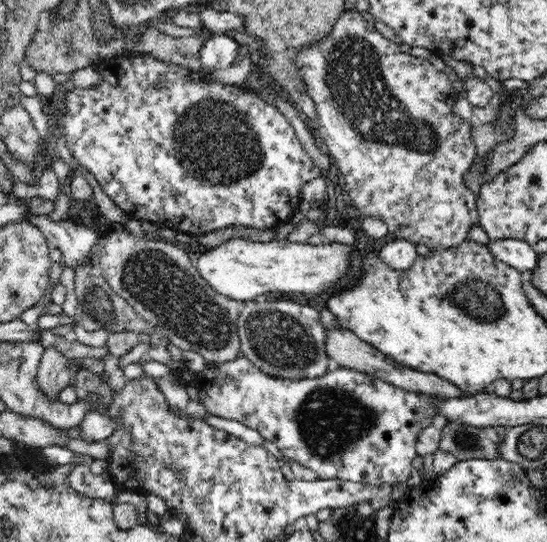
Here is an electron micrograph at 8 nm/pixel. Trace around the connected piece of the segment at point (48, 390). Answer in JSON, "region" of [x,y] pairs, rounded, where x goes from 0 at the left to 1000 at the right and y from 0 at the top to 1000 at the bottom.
{"region":[[[82,640],[68,686],[66,710],[91,740],[106,740],[106,723],[135,699],[139,673],[102,640]]]}

